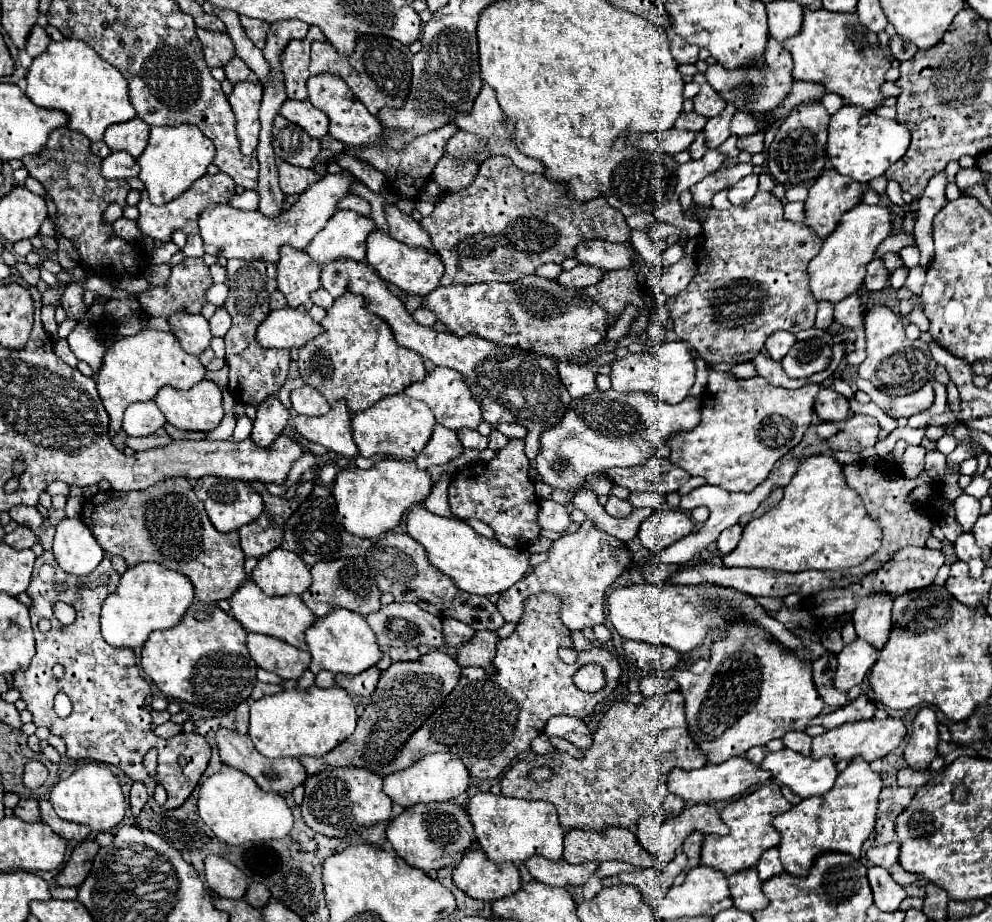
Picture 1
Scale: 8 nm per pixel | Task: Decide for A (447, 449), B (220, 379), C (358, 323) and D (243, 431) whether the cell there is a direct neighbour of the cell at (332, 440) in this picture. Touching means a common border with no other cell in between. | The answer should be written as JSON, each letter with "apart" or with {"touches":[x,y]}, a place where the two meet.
{"A":"apart","B":"apart","C":{"touches":[346,405]},"D":"apart"}

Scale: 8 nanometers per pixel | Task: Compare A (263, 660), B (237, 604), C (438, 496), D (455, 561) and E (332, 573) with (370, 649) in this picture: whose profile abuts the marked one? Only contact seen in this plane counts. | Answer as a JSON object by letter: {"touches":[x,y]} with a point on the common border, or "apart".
{"A":{"touches":[310,658]},"B":{"touches":[305,632]},"C":"apart","D":"apart","E":{"touches":[345,609]}}

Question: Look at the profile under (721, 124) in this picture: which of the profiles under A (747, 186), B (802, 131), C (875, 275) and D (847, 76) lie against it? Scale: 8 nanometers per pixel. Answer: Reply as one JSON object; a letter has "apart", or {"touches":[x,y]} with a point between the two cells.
{"A":"apart","B":"apart","C":"apart","D":"apart"}

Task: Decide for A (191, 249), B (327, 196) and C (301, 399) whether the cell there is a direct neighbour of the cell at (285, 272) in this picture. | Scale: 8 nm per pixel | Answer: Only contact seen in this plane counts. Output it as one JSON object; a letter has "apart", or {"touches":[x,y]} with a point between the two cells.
{"A":"apart","B":{"touches":[290,246]},"C":"apart"}

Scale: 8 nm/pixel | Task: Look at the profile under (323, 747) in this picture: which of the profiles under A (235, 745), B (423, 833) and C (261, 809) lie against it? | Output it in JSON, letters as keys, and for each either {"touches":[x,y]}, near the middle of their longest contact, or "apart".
{"A":{"touches":[266,755]},"B":"apart","C":"apart"}

